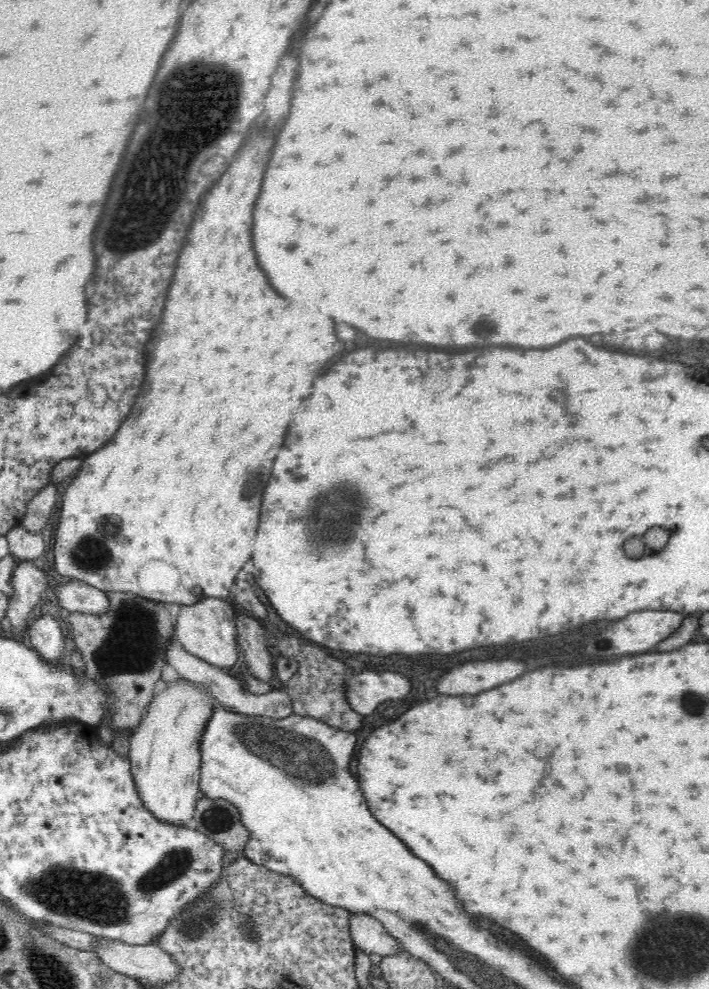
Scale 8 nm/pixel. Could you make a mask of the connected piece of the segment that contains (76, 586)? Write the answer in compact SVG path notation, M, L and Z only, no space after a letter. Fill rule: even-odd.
M72 580L61 585L53 584L61 608L68 612L104 614L109 609L109 600L105 592L84 581Z

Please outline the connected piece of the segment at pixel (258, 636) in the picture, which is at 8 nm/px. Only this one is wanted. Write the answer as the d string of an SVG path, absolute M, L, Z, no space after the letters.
M236 609L236 630L238 650L244 655L248 676L270 682L275 673L272 654L268 651L265 639L265 624Z

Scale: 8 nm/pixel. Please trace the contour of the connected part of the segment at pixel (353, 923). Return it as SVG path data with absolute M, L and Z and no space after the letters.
M351 913L349 929L355 947L368 955L376 953L385 957L404 951L399 941L387 933L384 925L369 914Z

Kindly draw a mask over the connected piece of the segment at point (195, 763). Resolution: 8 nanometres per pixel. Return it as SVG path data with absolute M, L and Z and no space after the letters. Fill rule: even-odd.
M185 678L162 680L160 688L145 711L144 717L134 730L134 734L129 738L130 747L127 758L130 761L131 774L141 795L142 803L154 817L166 823L188 827L188 823L193 817L201 784L200 740L202 740L206 724L214 712L215 704L214 695L204 685L187 681Z

